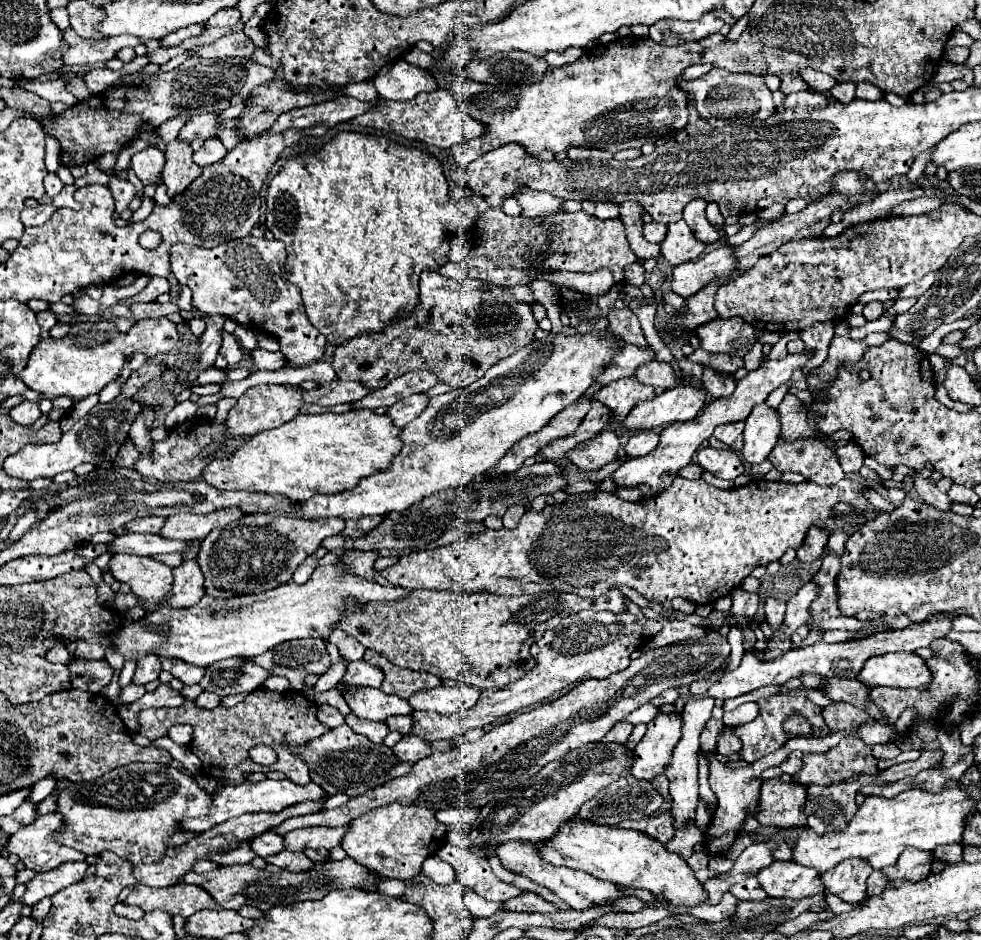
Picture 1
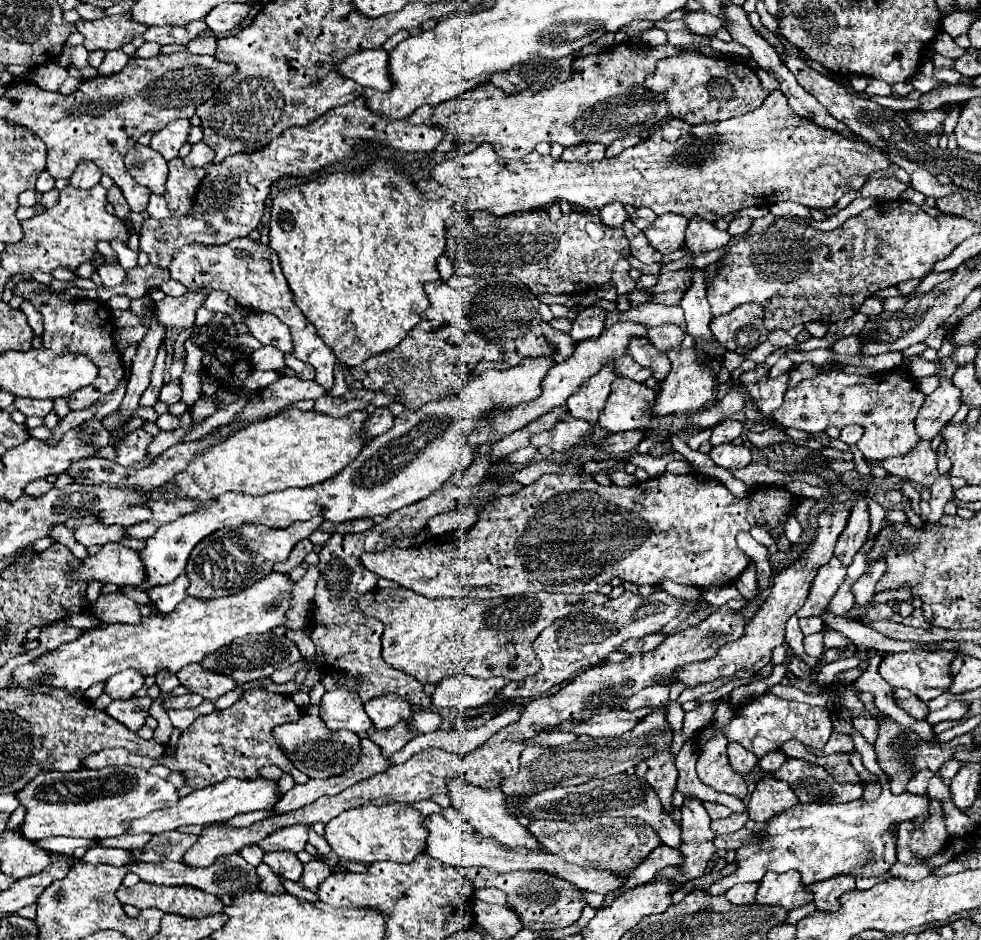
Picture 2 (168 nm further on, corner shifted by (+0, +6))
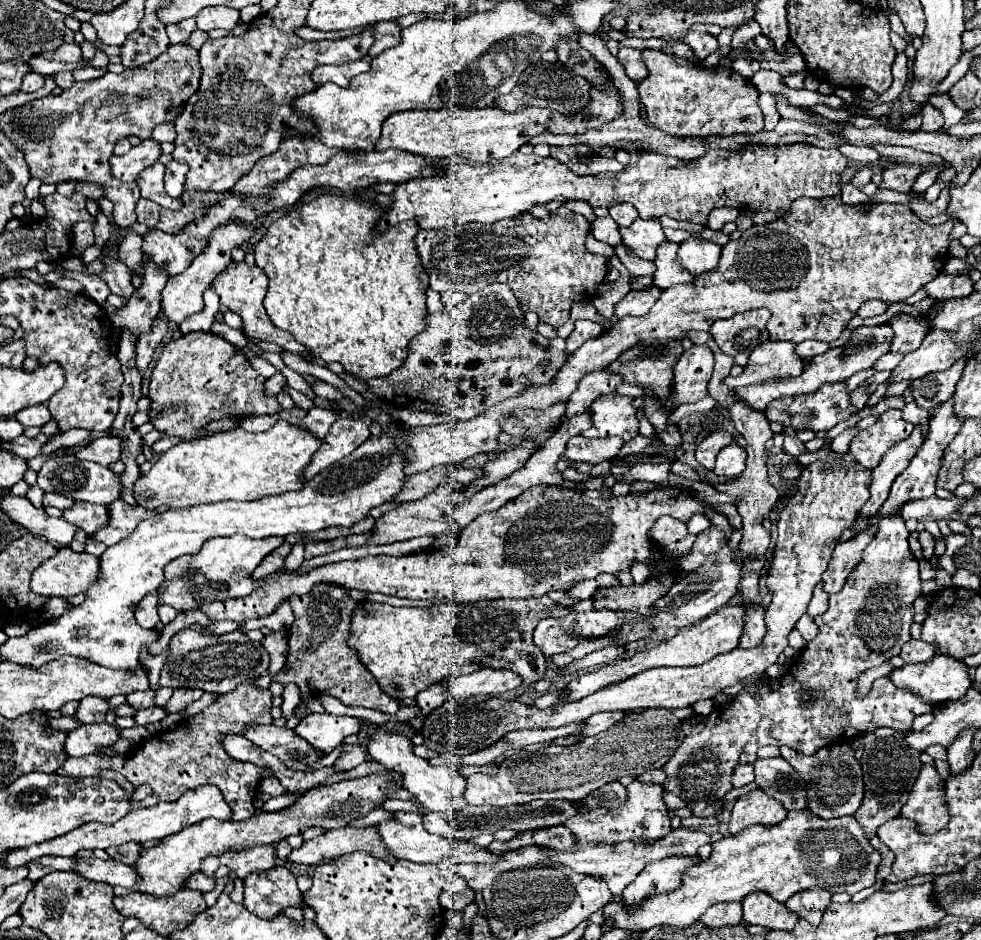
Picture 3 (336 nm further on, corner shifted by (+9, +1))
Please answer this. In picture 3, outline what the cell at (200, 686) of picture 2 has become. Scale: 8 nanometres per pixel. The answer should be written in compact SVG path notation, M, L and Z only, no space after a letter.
M179 687L173 691L173 697L169 699L169 703L165 705L167 713L177 713L183 711L185 707L189 707L193 701L197 701L203 695L201 689L187 689L187 687Z

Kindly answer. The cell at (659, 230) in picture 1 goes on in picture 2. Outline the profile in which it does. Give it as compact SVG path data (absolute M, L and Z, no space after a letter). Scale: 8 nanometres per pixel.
M636 208L636 210L630 214L630 222L632 222L636 228L640 228L640 230L644 230L646 226L650 226L650 224L654 222L654 218L656 218L656 214L654 214L652 210L648 210L648 208Z

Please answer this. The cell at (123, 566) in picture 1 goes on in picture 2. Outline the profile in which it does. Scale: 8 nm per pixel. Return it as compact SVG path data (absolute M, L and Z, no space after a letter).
M108 542L94 556L86 556L78 568L68 572L68 580L92 582L98 580L102 584L110 582L116 586L130 586L144 582L146 572L138 554L122 544Z

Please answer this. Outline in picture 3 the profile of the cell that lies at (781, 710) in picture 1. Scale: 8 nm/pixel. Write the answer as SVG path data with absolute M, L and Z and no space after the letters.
M953 397L945 403L939 403L931 411L929 421L929 437L919 447L917 455L907 465L907 471L899 475L891 487L891 493L887 501L879 509L879 519L875 521L877 533L873 541L863 551L863 561L851 571L847 583L837 595L829 595L829 609L815 617L815 623L819 627L819 635L805 645L801 651L801 657L795 659L795 665L789 669L787 675L781 677L781 689L769 691L765 685L759 683L757 677L745 679L745 689L733 697L733 701L727 707L715 707L709 715L693 715L691 719L683 719L681 727L685 733L683 743L675 751L675 755L663 765L667 771L667 781L663 787L683 801L687 801L687 807L697 817L715 817L721 813L721 799L727 791L731 791L731 771L739 763L753 763L755 753L765 745L787 745L803 755L815 755L817 749L831 745L841 739L851 739L865 731L875 731L879 727L891 727L897 731L911 731L911 723L917 715L931 713L931 705L921 701L917 695L911 695L911 691L899 691L889 679L877 679L873 683L873 689L865 697L855 697L857 677L859 673L867 671L873 665L881 665L883 661L891 659L893 655L899 655L901 647L911 639L909 627L913 623L913 601L919 597L921 591L921 579L919 579L919 563L913 559L913 553L909 549L907 537L909 531L905 529L905 523L899 515L901 507L907 501L913 499L927 499L935 491L935 475L941 467L943 449L953 441L953 437L959 433L963 425L963 417L955 415L953 411Z

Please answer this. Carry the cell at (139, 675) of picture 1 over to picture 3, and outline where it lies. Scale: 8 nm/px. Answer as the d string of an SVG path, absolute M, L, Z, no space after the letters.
M89 695L79 703L79 709L75 713L75 717L85 725L85 723L103 723L105 721L105 713L109 711L109 699L97 697L97 695Z

